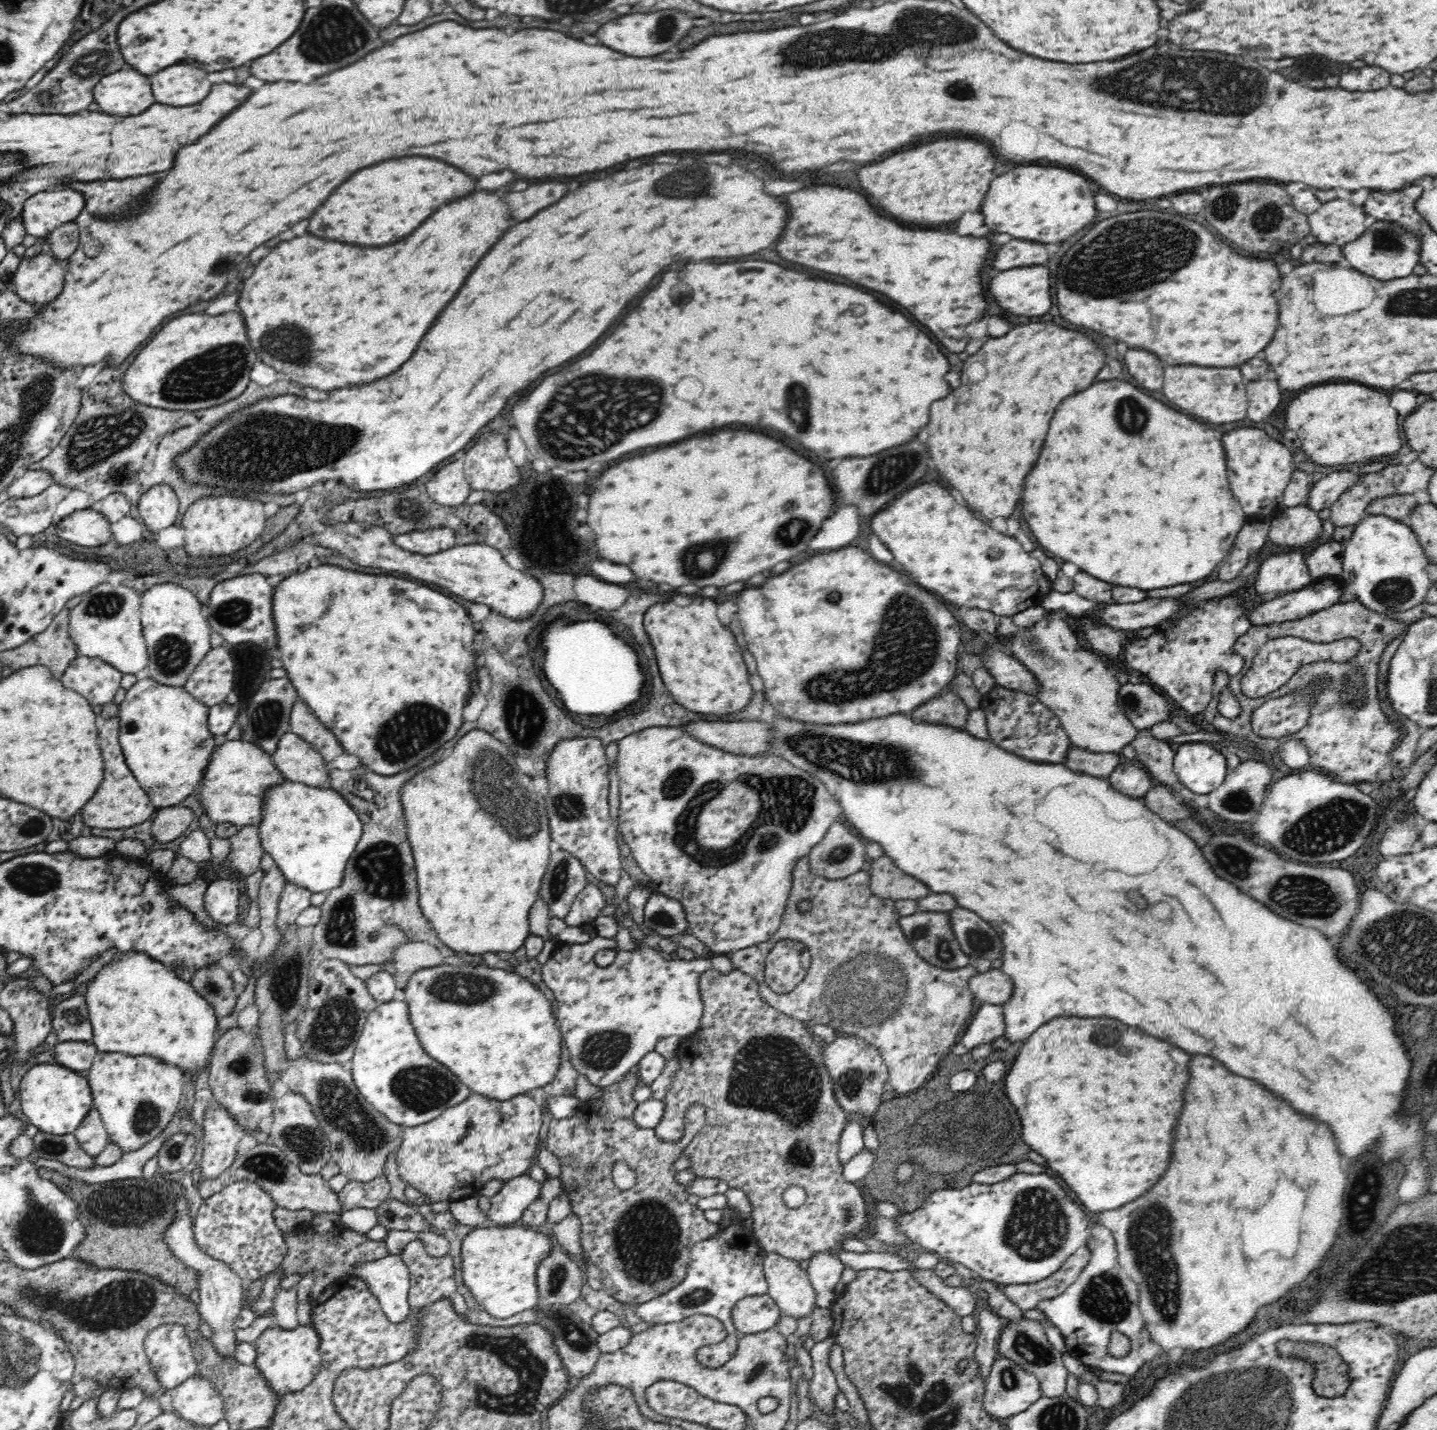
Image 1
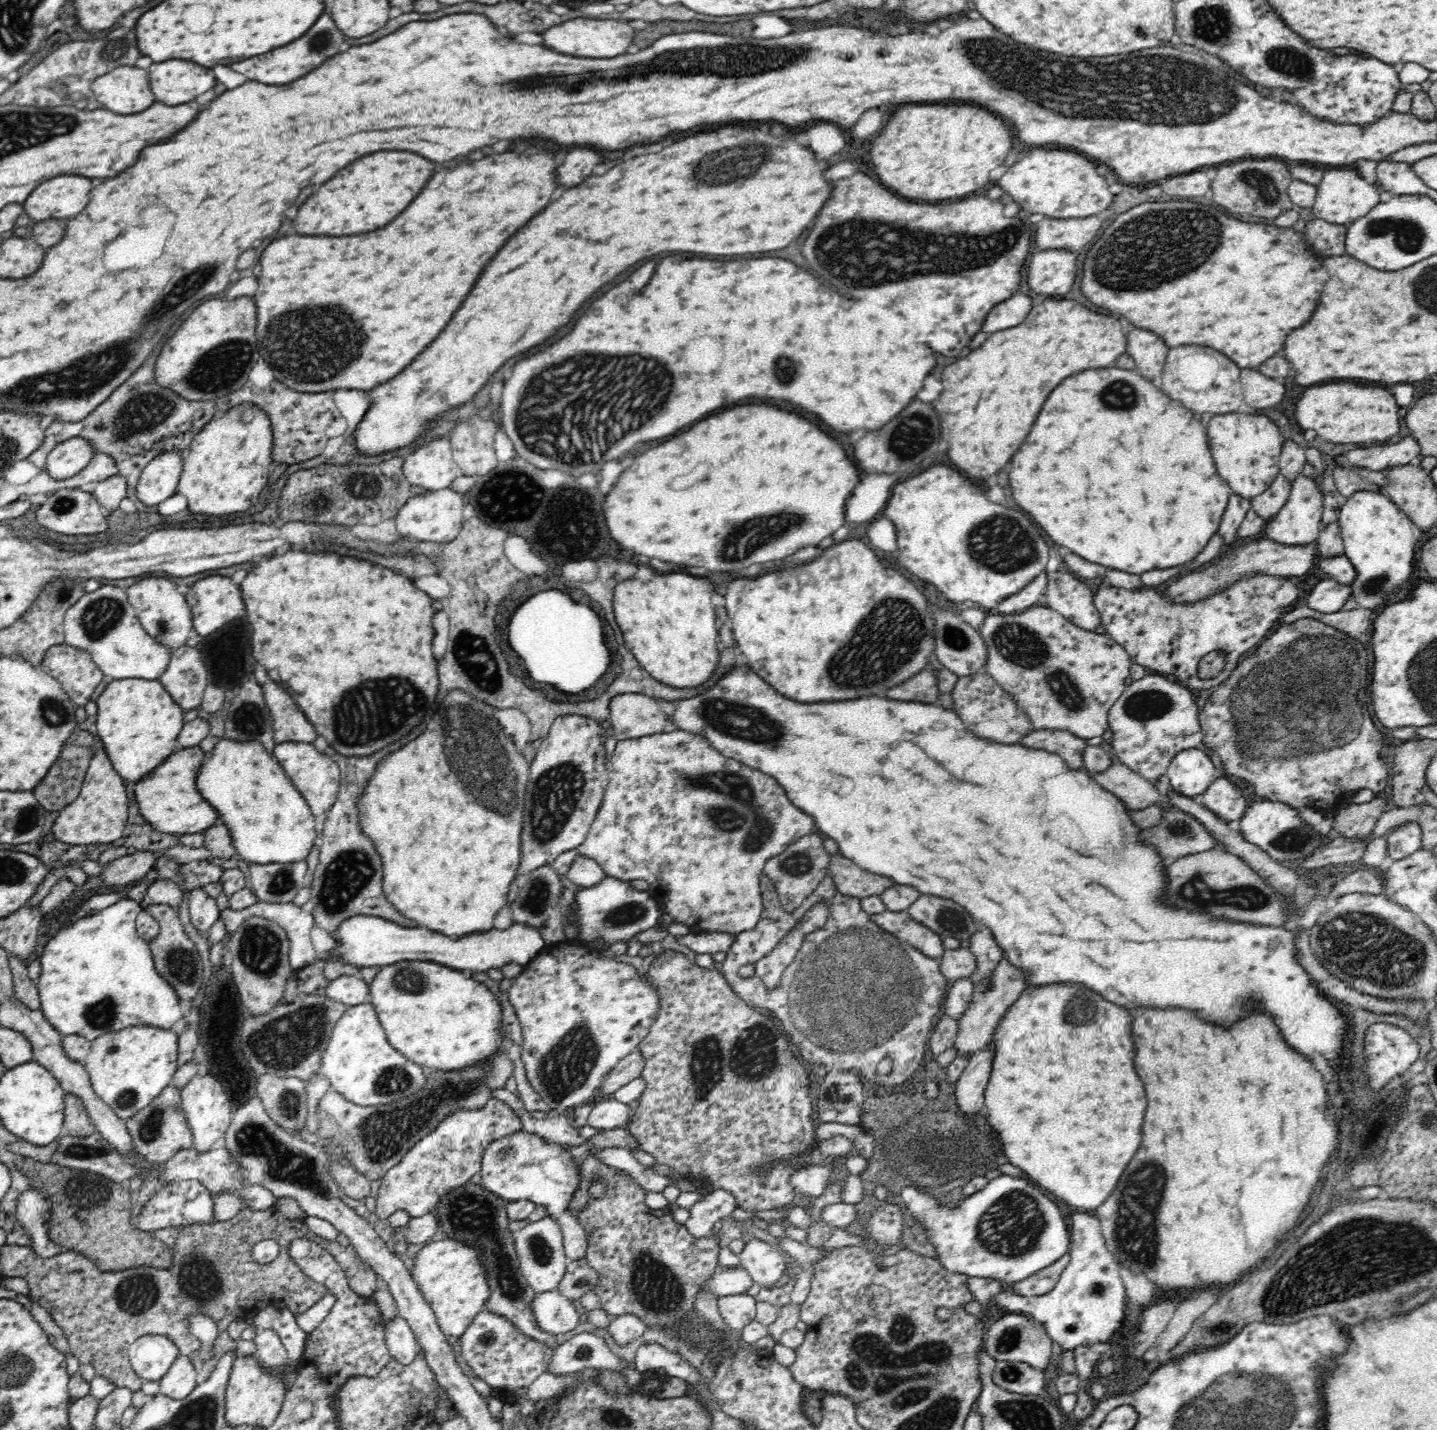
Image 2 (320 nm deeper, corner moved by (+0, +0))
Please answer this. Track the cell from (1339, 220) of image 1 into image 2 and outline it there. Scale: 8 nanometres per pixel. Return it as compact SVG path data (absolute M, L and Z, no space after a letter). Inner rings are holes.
M1353 166L1328 167L1317 184L1317 196L1312 205L1312 212L1317 218L1322 218L1332 224L1349 225L1364 217L1380 202L1378 185L1364 180Z

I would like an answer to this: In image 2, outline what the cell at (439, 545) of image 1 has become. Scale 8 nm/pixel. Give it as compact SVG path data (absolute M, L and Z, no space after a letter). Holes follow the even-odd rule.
M451 487L440 488L440 490L425 490L420 494L410 496L398 509L396 516L397 531L403 536L414 540L428 542L448 543L458 536L464 522L462 517L464 508L464 496Z

